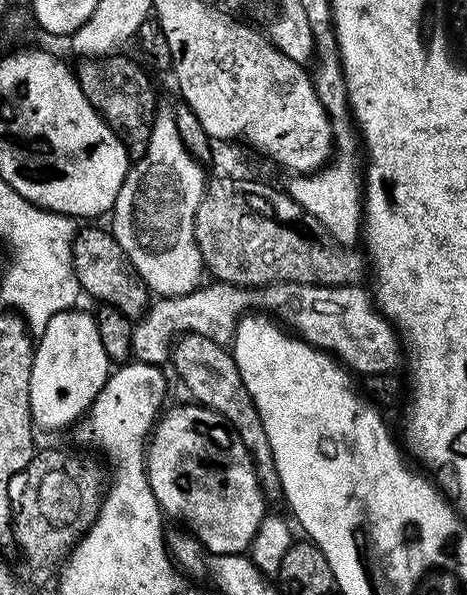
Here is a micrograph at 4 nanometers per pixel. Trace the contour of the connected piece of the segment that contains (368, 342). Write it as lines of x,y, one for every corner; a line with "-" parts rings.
212,282
211,286
203,285
186,295
157,297
150,302
146,312
133,324
132,358
139,363
156,363
165,365
170,362
175,340
183,335
199,333
221,346
228,346
237,331
238,321
249,310
258,309
273,314
286,328
306,343
327,351
346,368
363,377
373,374
394,372
403,355
403,347
396,328
380,311
377,310
372,294
363,285
345,285
329,287
323,285
276,283
276,285
247,288
221,282

